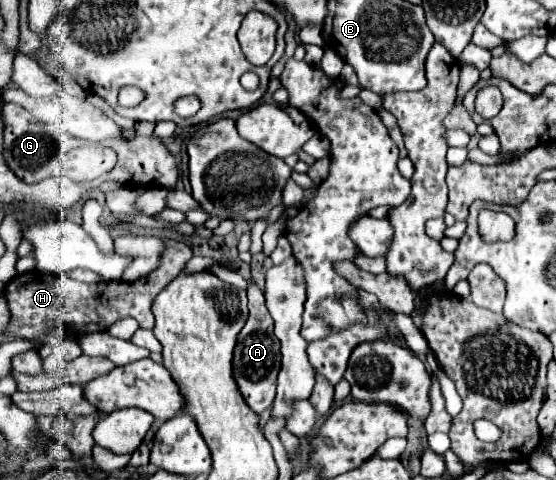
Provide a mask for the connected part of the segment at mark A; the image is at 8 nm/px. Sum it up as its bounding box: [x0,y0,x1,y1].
[233,281,281,413]

